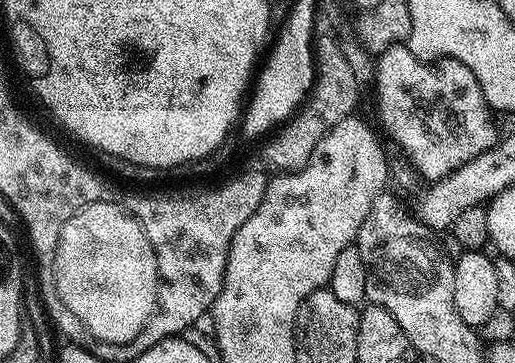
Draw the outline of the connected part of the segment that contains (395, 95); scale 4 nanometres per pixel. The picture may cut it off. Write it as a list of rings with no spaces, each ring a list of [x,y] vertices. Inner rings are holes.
[[[404,43],[397,44],[387,49],[376,57],[376,83],[377,106],[386,128],[393,134],[394,140],[401,146],[407,155],[413,156],[417,148],[425,157],[421,164],[429,168],[425,172],[426,181],[441,180],[454,168],[471,162],[479,154],[492,148],[499,139],[499,132],[493,129],[489,121],[491,109],[485,103],[479,82],[467,66],[463,66],[458,60],[442,60],[440,62],[426,62],[417,60],[415,54]],[[417,128],[421,131],[421,140],[417,144]]]

